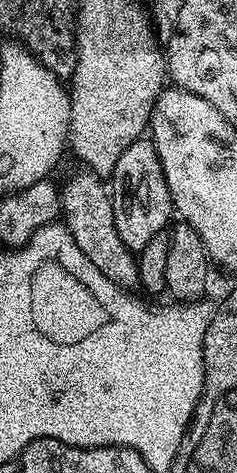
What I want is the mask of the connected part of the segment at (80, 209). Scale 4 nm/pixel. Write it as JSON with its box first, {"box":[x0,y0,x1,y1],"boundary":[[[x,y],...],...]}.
{"box":[59,172,140,288],"boundary":[[[80,172],[84,174],[72,174],[65,180],[64,186],[59,187],[60,192],[60,214],[65,226],[68,227],[70,236],[74,236],[74,244],[78,244],[78,248],[82,248],[82,252],[86,256],[86,260],[90,260],[90,264],[94,264],[94,268],[98,268],[98,272],[102,272],[102,276],[106,276],[106,280],[110,280],[115,286],[123,286],[125,288],[136,288],[140,286],[140,277],[138,276],[138,264],[136,263],[137,255],[126,248],[126,244],[122,244],[122,238],[118,236],[118,228],[114,228],[114,208],[112,207],[112,195],[109,187],[104,186],[99,177],[91,172]]]}

